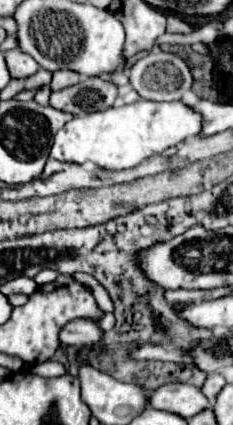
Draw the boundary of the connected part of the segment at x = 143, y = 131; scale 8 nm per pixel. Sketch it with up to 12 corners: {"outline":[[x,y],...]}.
{"outline":[[184,102],[112,106],[72,118],[50,156],[138,166],[198,136]]}

